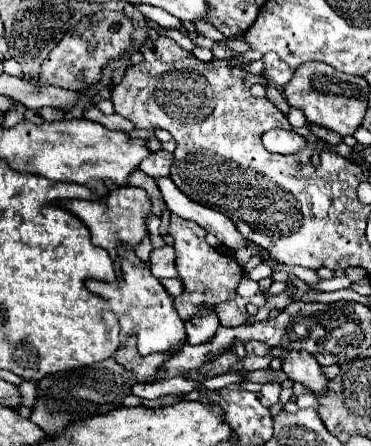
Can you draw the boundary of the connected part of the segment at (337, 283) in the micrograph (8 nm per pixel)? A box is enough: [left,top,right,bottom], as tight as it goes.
[311,276,353,290]

